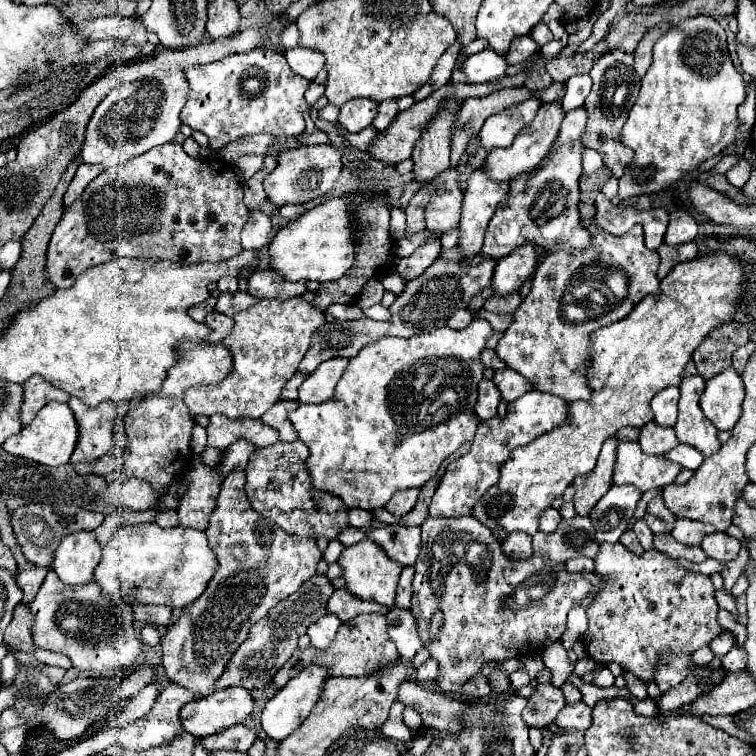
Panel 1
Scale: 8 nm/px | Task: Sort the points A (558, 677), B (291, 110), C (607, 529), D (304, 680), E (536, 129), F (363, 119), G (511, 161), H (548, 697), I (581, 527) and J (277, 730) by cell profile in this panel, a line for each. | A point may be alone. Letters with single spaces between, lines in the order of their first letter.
A
B
C
D J
E G
F
H
I

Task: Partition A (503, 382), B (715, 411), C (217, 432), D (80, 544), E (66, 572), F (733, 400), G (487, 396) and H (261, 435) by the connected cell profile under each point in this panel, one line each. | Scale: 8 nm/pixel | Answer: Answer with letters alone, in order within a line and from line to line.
A
B F
C H
D E
G

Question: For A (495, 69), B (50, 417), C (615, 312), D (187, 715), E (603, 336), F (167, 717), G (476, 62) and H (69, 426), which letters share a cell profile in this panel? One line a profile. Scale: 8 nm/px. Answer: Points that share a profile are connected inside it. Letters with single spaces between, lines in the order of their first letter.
A G
B H
C
D
E
F

